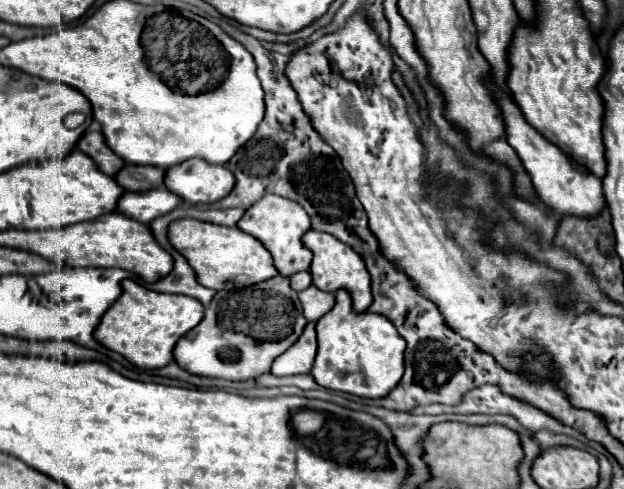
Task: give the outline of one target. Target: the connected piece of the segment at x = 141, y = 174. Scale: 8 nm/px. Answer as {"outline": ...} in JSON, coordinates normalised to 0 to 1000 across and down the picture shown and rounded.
{"outline":[[[199,339],[192,356],[186,356],[186,368],[192,380],[199,380],[208,393],[224,393],[224,389],[244,389],[253,380],[263,380],[263,344],[250,339]]]}

